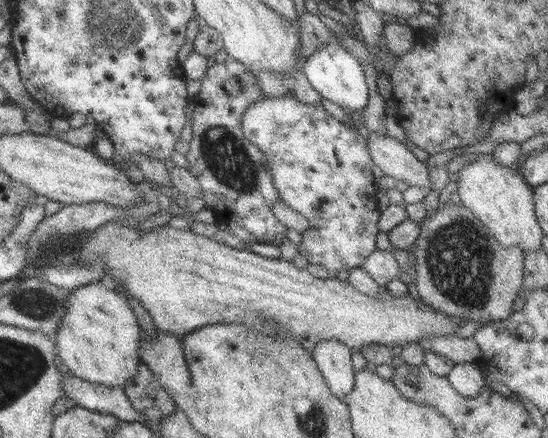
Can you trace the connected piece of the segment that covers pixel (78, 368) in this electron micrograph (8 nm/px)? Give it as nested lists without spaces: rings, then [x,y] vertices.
[[[85,284],[68,290],[68,310],[54,334],[58,356],[78,378],[106,386],[125,385],[141,362],[141,327],[123,293],[100,284]]]

